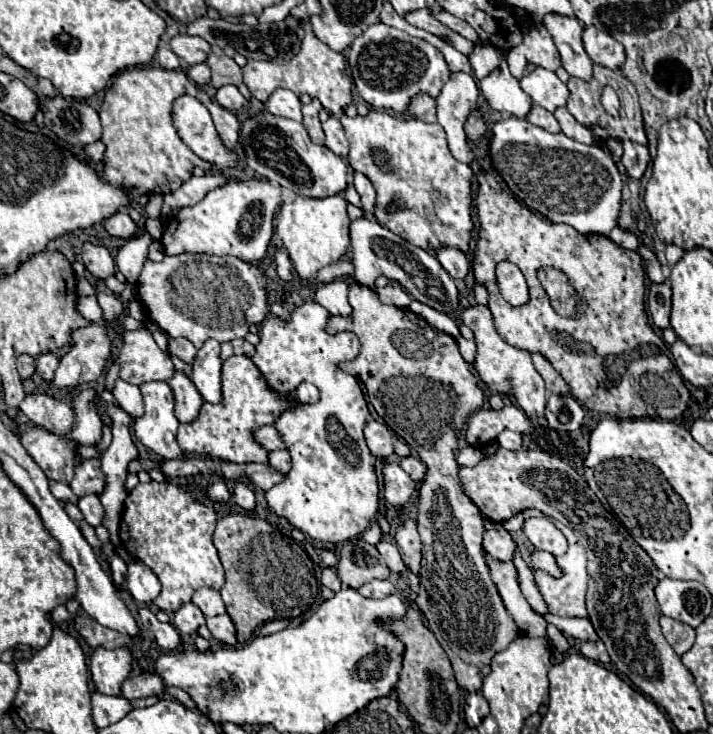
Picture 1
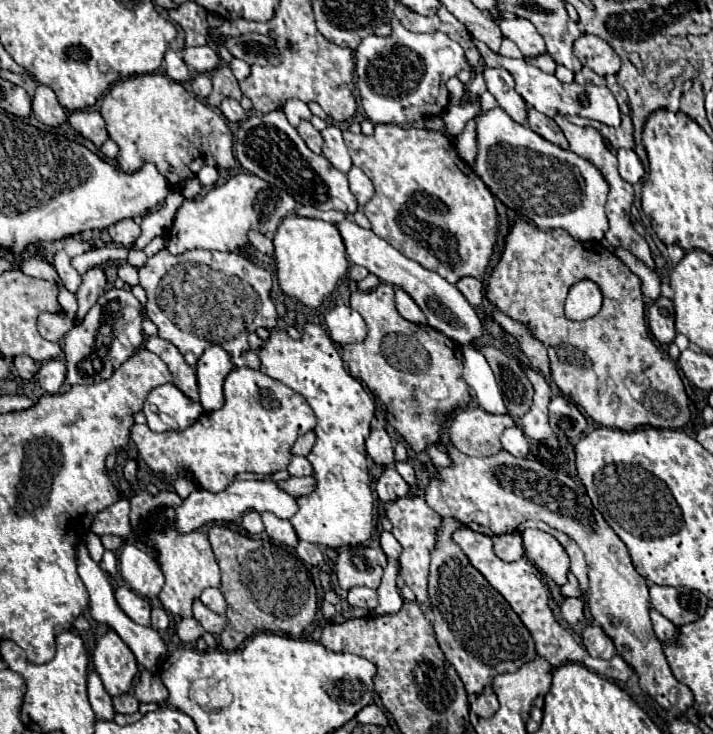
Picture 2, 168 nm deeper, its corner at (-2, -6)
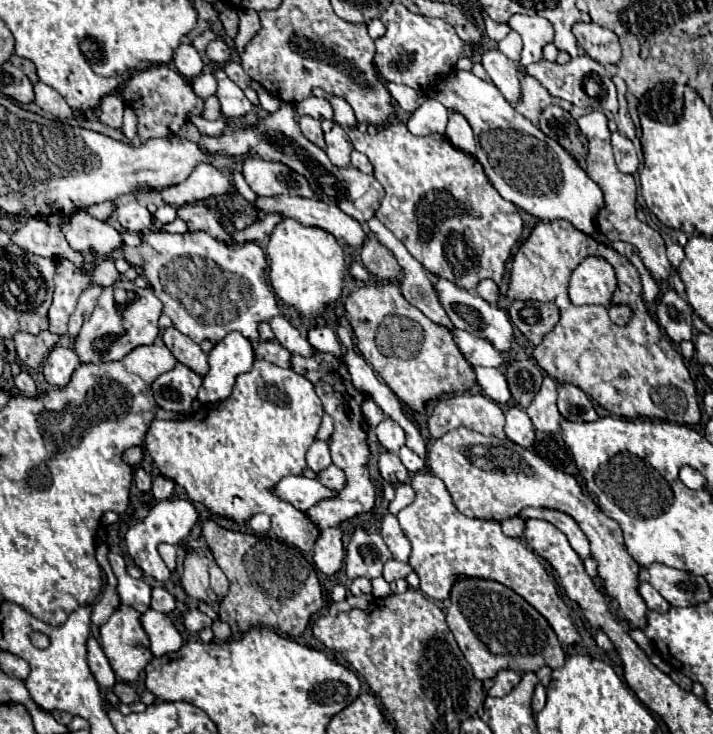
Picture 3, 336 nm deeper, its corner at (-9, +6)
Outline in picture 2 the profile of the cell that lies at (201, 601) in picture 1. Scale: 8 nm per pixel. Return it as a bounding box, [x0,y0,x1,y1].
[199,588,227,616]

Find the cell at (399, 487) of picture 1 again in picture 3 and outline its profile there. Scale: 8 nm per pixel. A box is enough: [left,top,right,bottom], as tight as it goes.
[378,452,410,486]

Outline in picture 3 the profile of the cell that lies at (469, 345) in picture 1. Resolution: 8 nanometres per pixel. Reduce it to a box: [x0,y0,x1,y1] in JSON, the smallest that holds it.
[474,366,510,406]

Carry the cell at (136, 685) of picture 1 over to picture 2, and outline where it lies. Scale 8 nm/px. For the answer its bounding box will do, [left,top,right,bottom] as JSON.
[113,694,139,714]

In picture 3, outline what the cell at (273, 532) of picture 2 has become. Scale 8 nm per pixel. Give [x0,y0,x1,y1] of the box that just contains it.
[144,358,324,552]

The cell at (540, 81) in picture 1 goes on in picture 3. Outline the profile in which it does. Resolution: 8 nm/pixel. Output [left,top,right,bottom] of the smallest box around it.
[526,56,618,114]

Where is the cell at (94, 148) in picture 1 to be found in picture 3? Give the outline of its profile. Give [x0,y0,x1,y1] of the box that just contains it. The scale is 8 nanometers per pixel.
[120,108,136,140]

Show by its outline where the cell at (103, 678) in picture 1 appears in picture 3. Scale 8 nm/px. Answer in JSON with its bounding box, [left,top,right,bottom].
[98,604,152,682]

